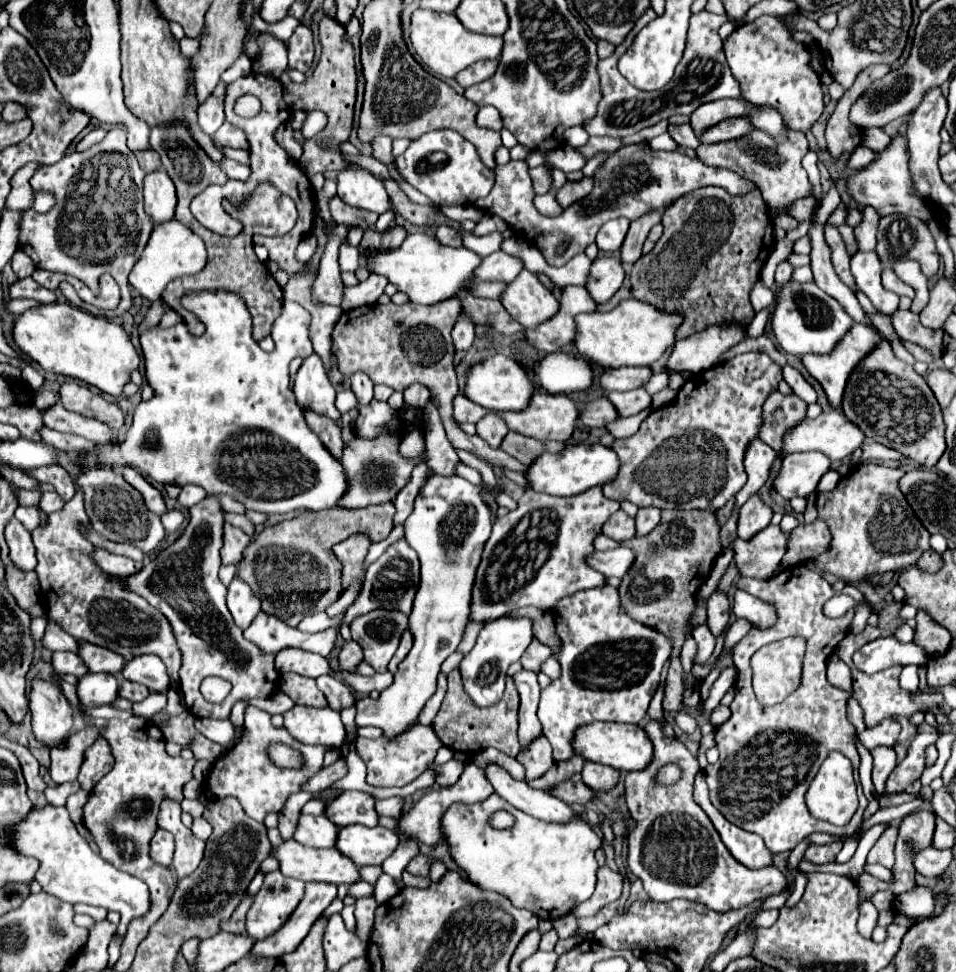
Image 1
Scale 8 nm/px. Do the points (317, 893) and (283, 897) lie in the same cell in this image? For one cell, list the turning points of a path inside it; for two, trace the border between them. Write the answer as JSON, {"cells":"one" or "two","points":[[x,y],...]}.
{"cells":"two","points":[[270,935],[278,932],[279,928],[282,928],[283,924],[287,921],[287,918],[295,911],[299,902],[303,899],[306,883]]}

